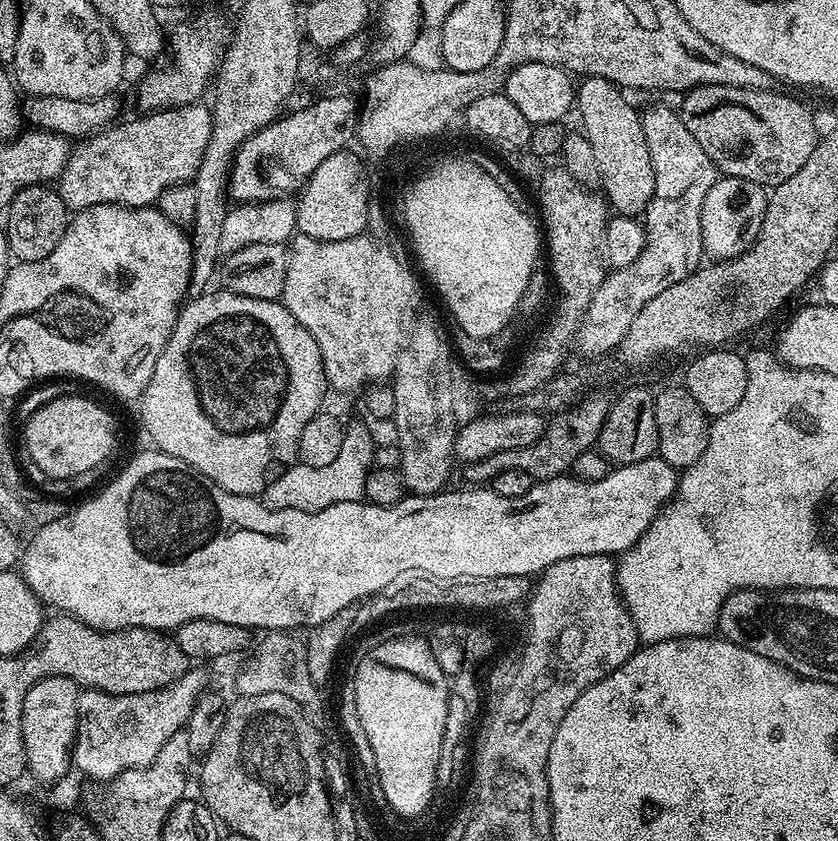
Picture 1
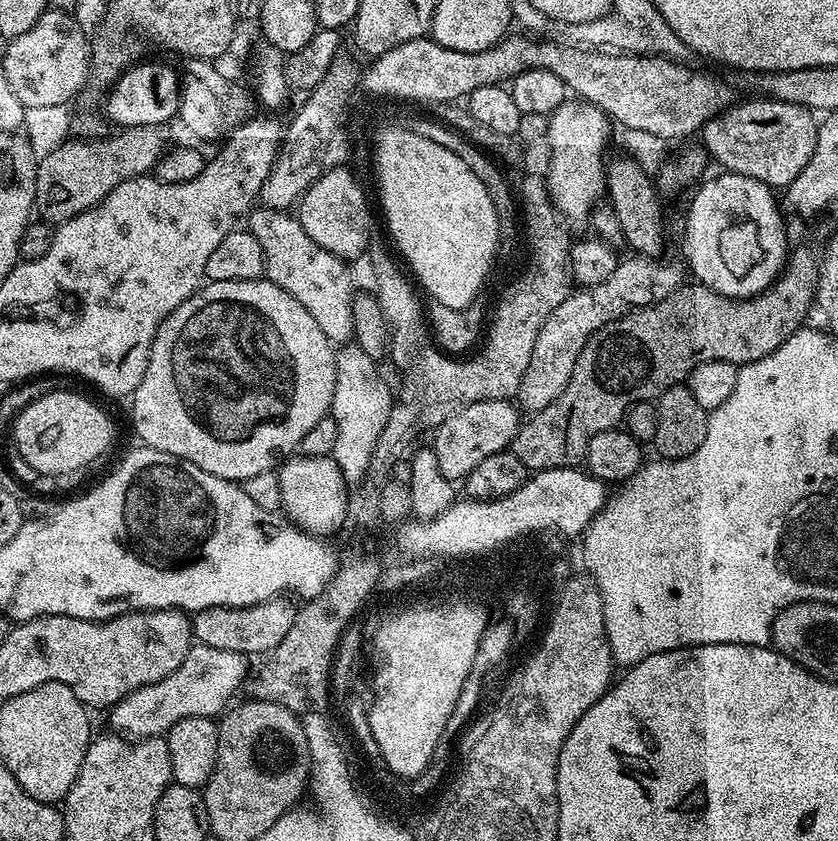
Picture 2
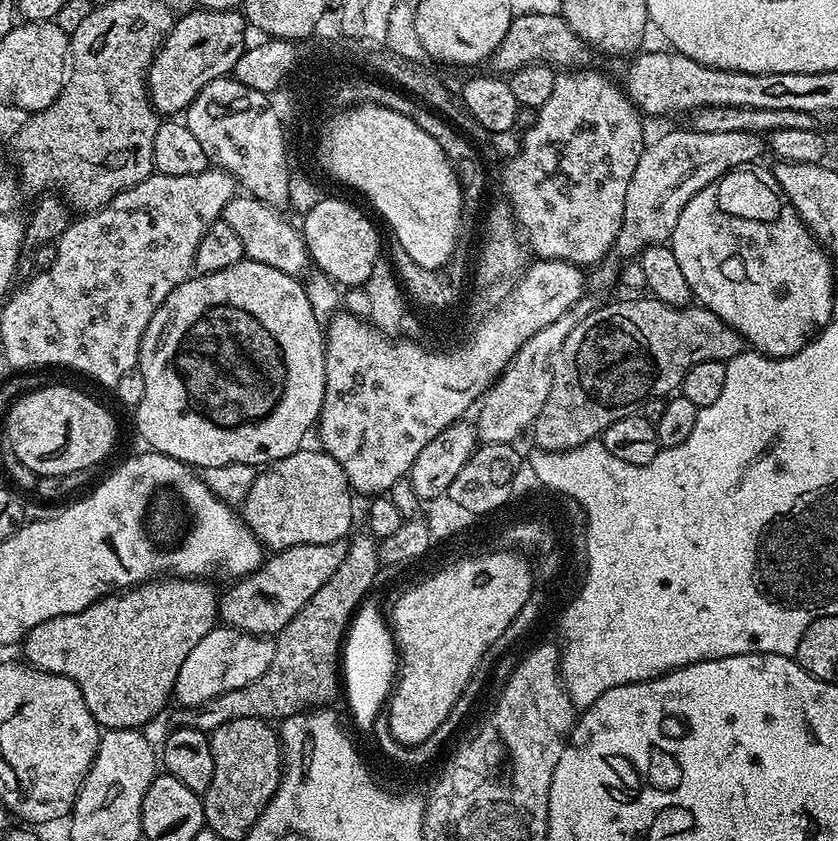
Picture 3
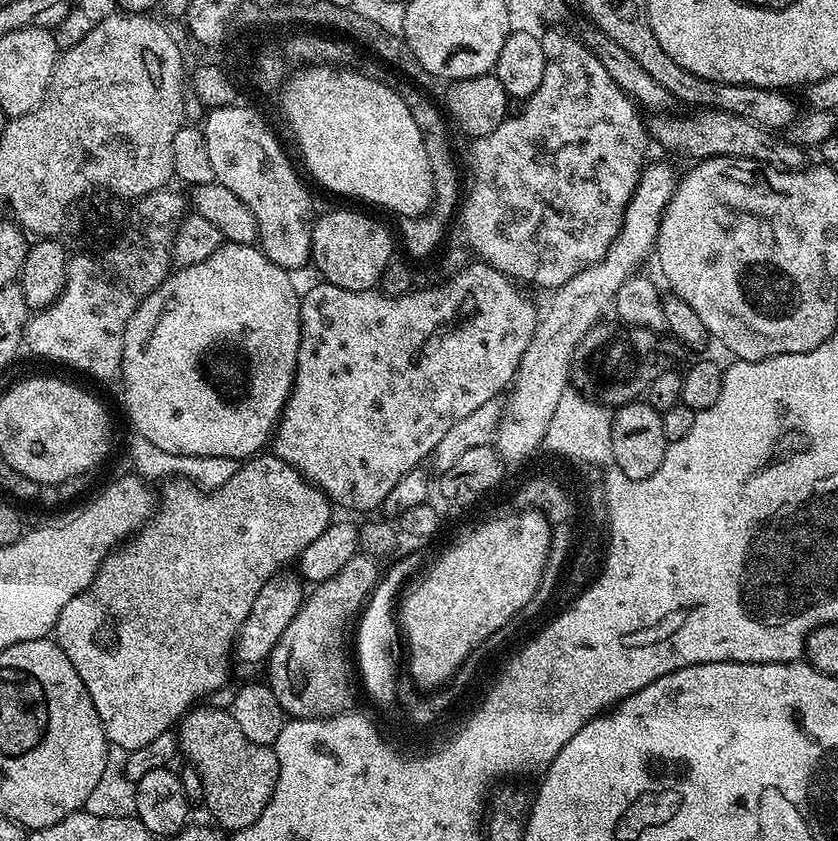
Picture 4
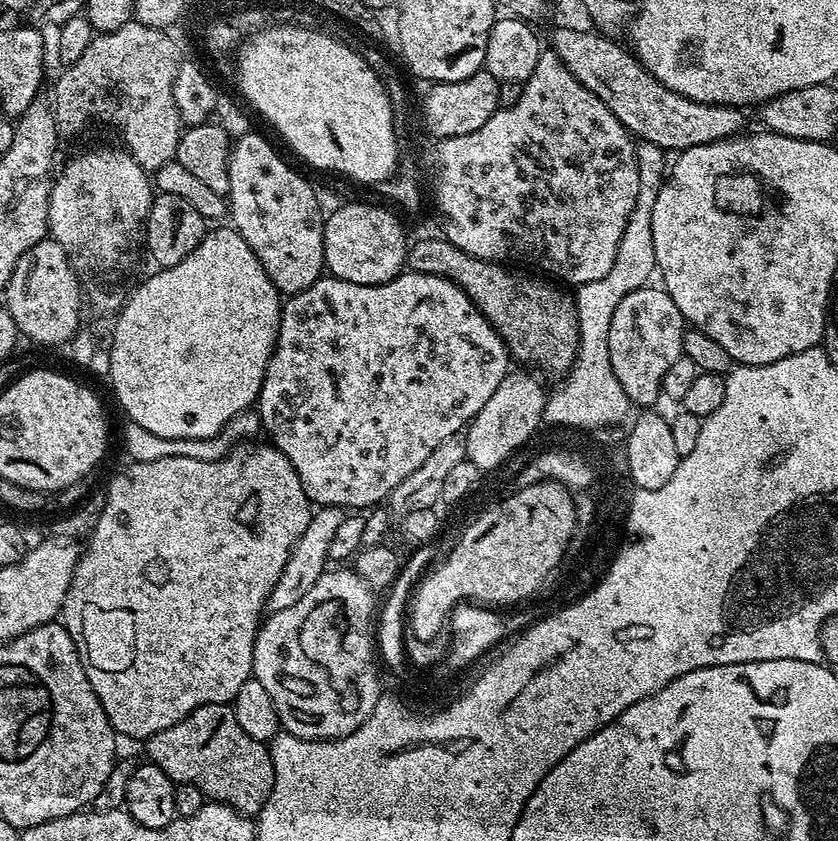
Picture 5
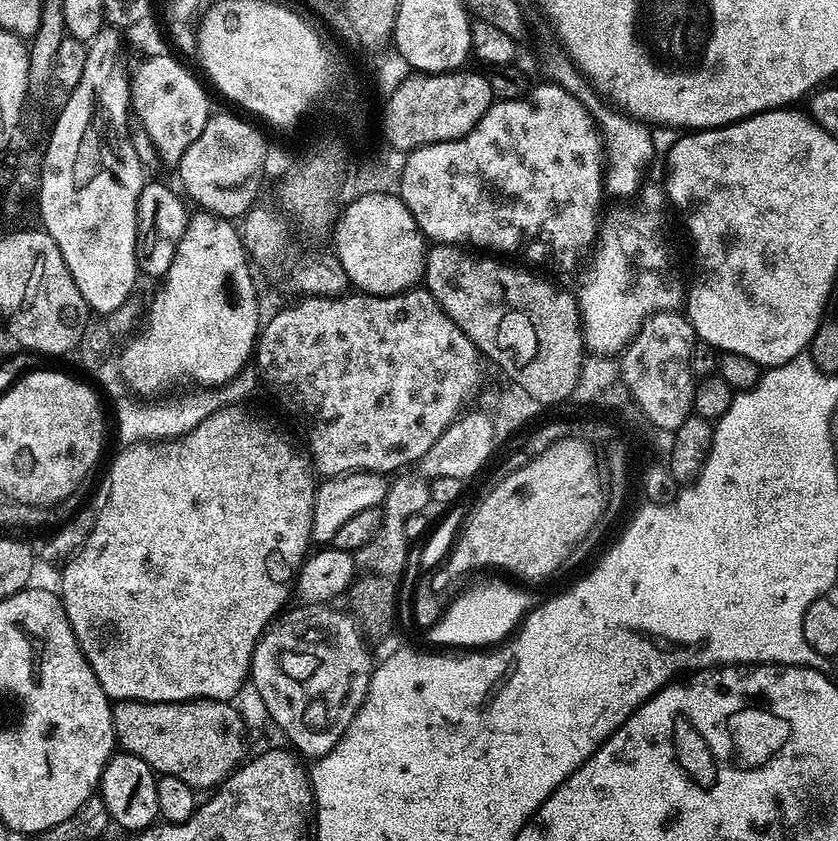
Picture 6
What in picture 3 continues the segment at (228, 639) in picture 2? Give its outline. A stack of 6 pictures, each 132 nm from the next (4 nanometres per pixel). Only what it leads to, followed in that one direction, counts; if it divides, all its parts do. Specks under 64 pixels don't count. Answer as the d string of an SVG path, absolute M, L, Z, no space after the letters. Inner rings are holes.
M335 540L290 546L280 552L272 552L250 575L239 577L233 588L222 592L218 600L219 619L239 632L275 637L292 621L294 614L298 614L298 610L302 610L302 606L306 606L306 602L310 602L322 586L326 586L330 574L342 566L347 549L344 540Z

